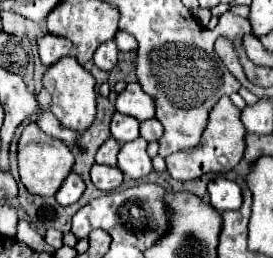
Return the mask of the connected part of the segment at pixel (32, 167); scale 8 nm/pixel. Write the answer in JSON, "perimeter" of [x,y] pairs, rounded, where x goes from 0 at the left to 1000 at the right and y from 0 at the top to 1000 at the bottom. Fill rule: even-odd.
{"perimeter":[[[132,477],[95,484],[95,500],[81,508],[81,523],[66,539],[59,593],[66,593],[59,616],[66,616],[73,702],[88,709],[88,725],[110,748],[139,748],[147,764],[190,764],[220,733],[227,702],[242,694],[242,678],[264,663],[264,640],[271,640],[271,601],[249,578],[249,562],[220,539],[198,539],[198,531],[154,516]]]}

